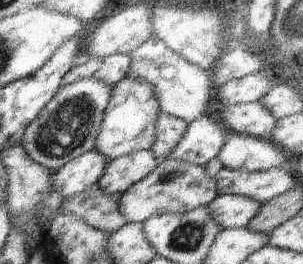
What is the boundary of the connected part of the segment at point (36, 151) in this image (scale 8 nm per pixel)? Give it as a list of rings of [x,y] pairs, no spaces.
[[[94,76],[61,86],[38,117],[26,128],[21,139],[26,154],[50,172],[58,171],[70,160],[95,149],[104,110],[108,107],[111,96],[112,86]]]

